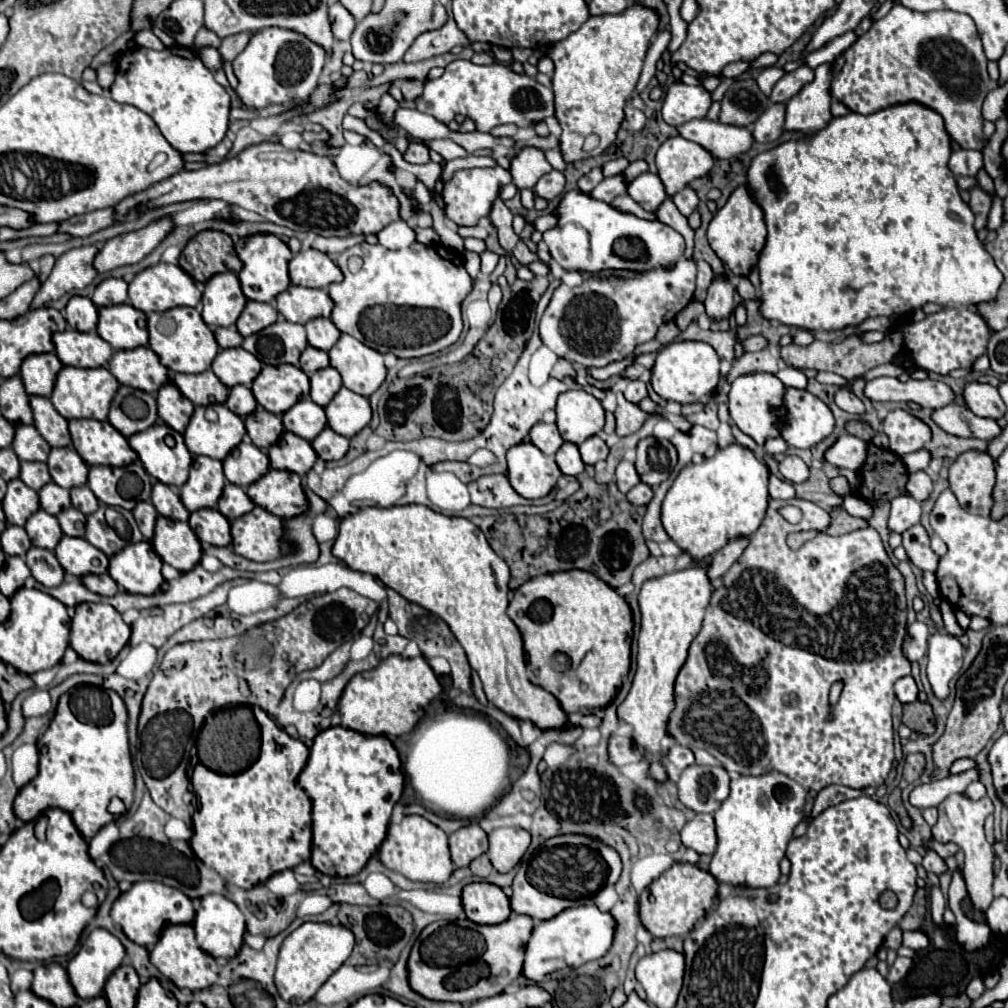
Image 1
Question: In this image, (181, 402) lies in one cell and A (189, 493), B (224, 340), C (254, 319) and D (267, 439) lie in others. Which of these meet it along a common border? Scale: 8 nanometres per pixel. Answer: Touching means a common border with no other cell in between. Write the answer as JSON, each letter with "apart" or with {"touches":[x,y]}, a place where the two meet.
{"A":"apart","B":"apart","C":"apart","D":"apart"}

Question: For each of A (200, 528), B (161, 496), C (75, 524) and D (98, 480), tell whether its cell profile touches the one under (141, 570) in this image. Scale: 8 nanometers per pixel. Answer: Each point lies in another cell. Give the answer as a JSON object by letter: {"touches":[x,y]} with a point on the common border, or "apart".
{"A":"apart","B":"apart","C":"apart","D":"apart"}

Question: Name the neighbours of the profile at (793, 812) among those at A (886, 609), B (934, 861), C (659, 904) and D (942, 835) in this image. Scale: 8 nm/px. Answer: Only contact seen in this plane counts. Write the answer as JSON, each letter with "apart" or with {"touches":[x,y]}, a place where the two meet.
{"A":{"touches":[768,772]},"B":"apart","C":{"touches":[713,876]},"D":"apart"}

